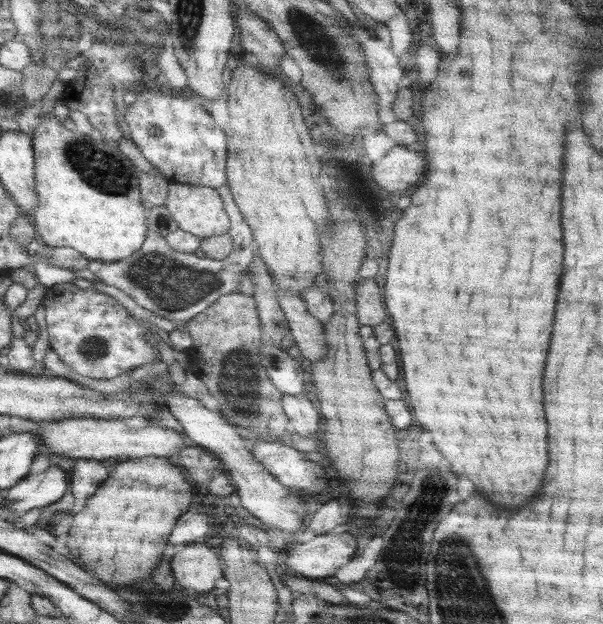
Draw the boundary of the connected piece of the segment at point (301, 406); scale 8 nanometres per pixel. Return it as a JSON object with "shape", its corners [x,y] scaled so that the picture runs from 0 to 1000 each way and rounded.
{"shape":[[[504,628],[488,635],[469,631],[466,649],[478,668],[479,688],[488,700],[524,699],[521,692],[531,686],[534,670],[529,657],[524,657],[517,641],[512,641]]]}

